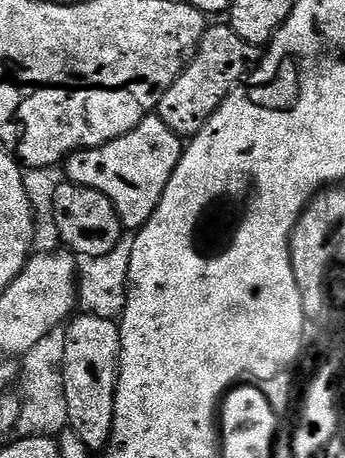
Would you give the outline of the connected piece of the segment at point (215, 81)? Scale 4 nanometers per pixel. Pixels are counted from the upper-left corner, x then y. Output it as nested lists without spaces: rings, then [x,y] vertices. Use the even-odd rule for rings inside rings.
[[[228,24],[207,25],[198,53],[187,62],[181,76],[162,93],[156,111],[158,118],[164,120],[164,124],[168,124],[168,128],[176,132],[179,138],[193,138],[217,112],[234,87],[247,77],[252,66],[250,54],[251,47],[247,46],[244,40],[240,40],[240,36],[236,36],[236,32]]]

